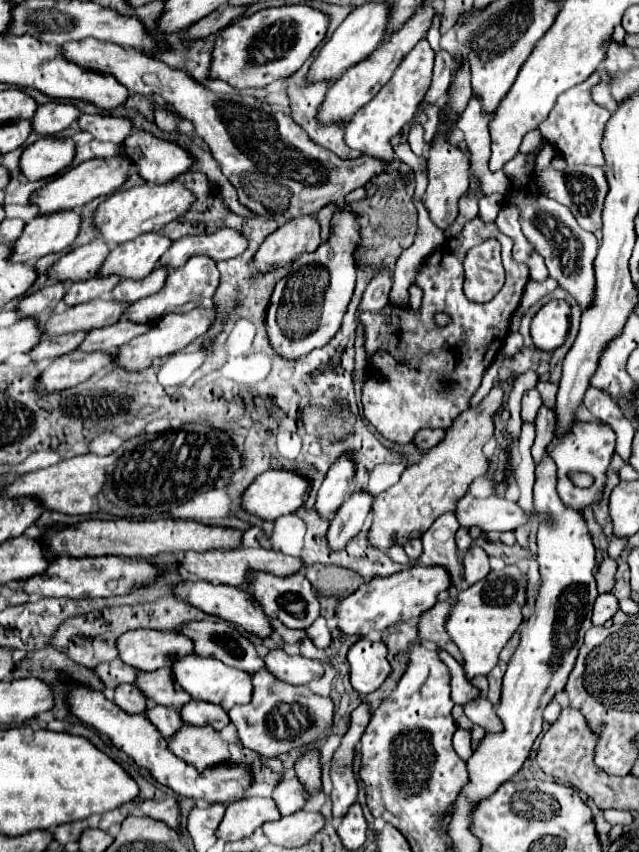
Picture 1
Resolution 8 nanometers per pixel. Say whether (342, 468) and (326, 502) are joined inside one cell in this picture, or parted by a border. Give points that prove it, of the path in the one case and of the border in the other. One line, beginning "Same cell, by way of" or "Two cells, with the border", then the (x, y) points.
Same cell, by way of (329, 502)

